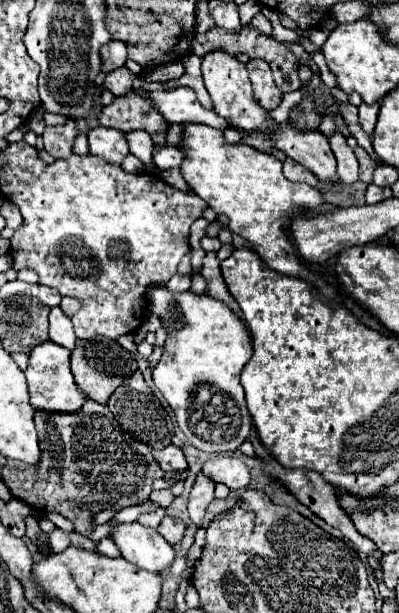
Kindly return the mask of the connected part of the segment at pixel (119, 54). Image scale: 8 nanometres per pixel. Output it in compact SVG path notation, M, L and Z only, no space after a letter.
M110 40L100 50L100 56L102 56L102 70L110 72L110 70L116 70L116 68L120 68L120 66L126 64L126 60L128 60L128 48L120 40Z

